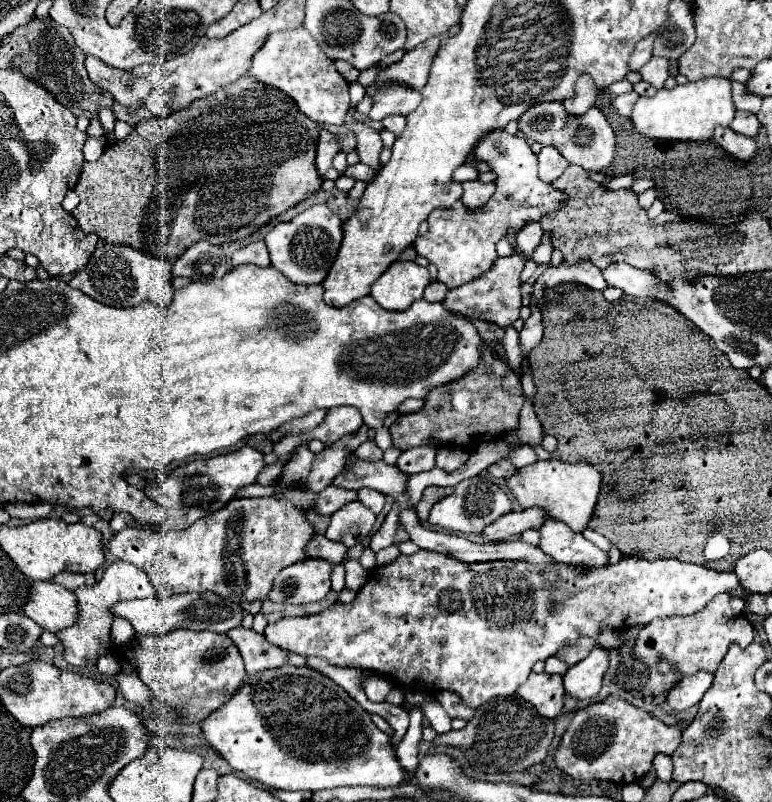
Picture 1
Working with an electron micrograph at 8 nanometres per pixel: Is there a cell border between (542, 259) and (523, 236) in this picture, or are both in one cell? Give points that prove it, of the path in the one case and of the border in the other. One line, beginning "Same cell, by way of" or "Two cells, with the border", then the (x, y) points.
Two cells, with the border (529, 256), (533, 254), (534, 249), (536, 249), (536, 247), (541, 243), (542, 237), (546, 233)

